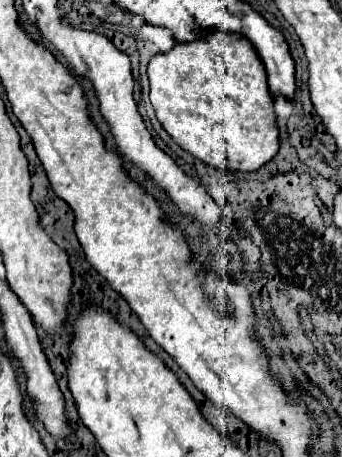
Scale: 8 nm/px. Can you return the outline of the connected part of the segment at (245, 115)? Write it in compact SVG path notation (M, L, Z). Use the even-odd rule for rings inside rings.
M211 33L199 41L179 43L169 53L155 55L147 67L147 75L151 83L149 97L159 123L181 149L189 151L205 165L221 171L257 171L279 153L279 127L267 73L247 39L235 33Z

